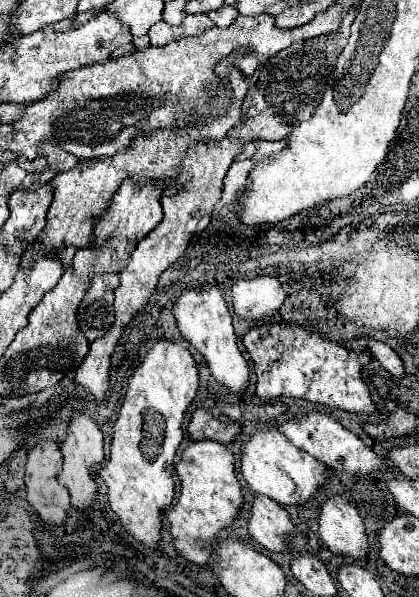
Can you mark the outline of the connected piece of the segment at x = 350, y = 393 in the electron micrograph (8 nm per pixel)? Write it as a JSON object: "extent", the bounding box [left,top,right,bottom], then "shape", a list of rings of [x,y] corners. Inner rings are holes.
{"extent":[243,322,377,412],"shape":[[[287,322],[255,326],[247,330],[247,334],[243,336],[243,344],[255,364],[259,398],[291,396],[327,404],[347,412],[377,412],[375,404],[369,398],[369,388],[361,380],[361,368],[371,360],[371,354],[367,350],[347,350],[345,346],[325,340],[321,338],[321,334],[311,332],[305,326]]]}

